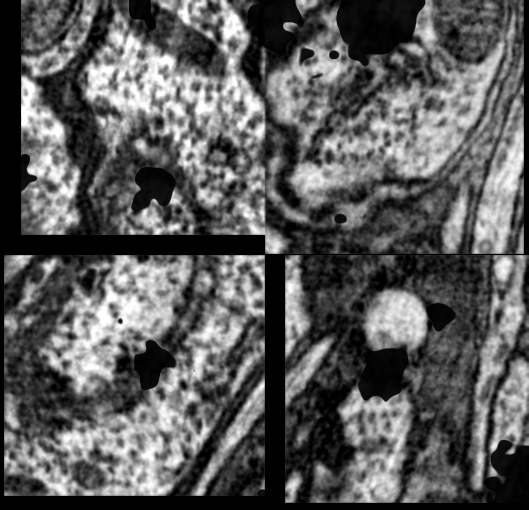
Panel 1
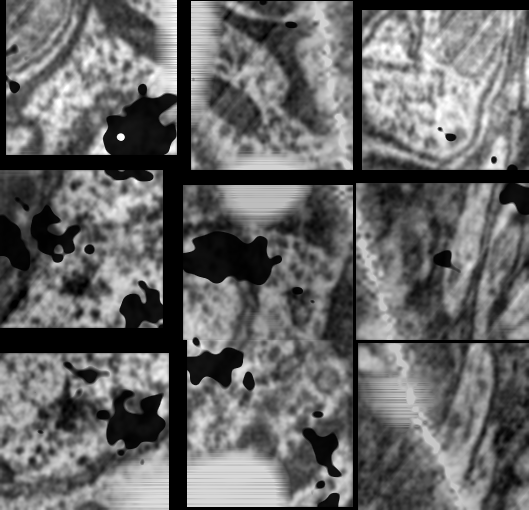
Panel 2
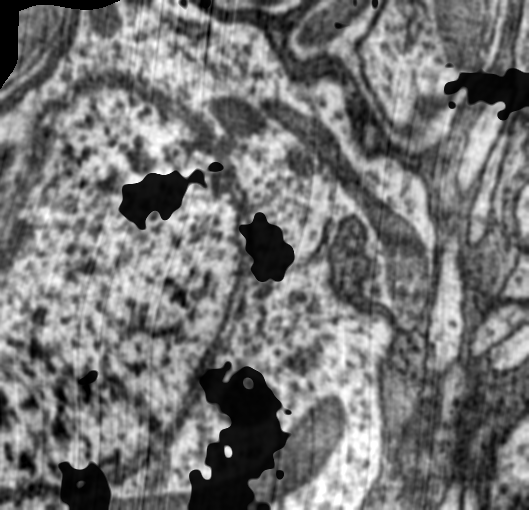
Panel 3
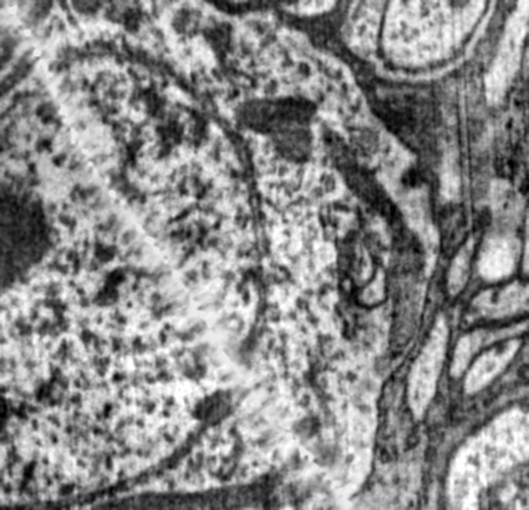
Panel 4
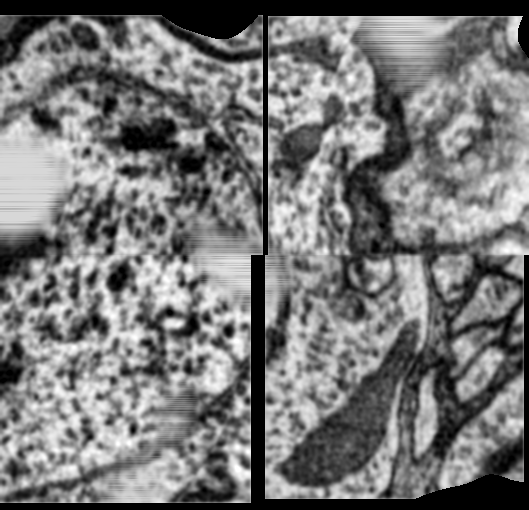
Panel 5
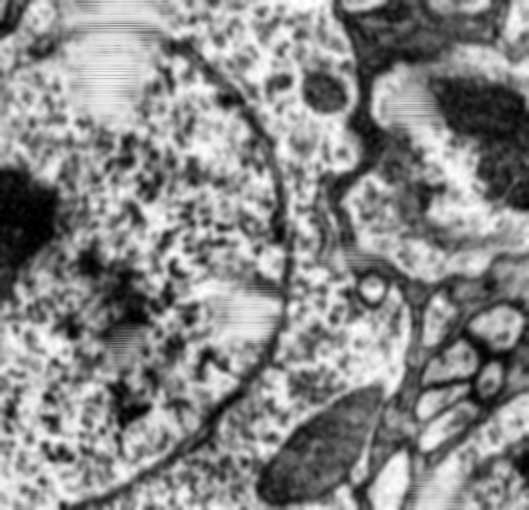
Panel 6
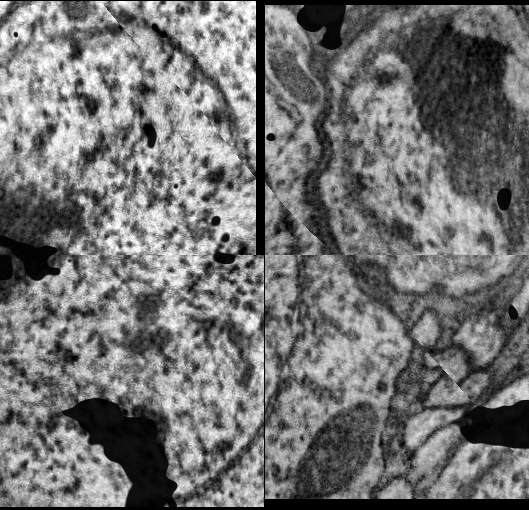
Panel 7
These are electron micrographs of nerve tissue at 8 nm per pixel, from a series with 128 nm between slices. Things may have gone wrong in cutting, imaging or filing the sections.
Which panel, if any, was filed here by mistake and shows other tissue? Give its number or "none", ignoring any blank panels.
none

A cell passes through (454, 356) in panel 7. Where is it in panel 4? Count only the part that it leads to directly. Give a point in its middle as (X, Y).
(500, 304)

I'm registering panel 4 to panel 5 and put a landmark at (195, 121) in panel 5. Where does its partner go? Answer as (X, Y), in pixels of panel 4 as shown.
(193, 82)

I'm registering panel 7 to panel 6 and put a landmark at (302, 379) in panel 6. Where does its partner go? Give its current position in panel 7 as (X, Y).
(314, 377)

